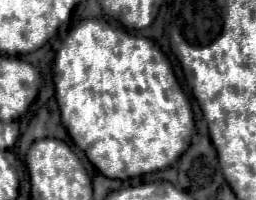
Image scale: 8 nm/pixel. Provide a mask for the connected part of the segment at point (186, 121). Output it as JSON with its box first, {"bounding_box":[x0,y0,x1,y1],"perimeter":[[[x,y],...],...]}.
{"bounding_box":[53,18,195,180],"perimeter":[[[105,18],[83,20],[69,32],[57,52],[53,80],[63,126],[103,176],[117,180],[140,177],[167,168],[185,152],[195,128],[191,104],[183,94],[169,60],[151,39],[115,28]]]}

